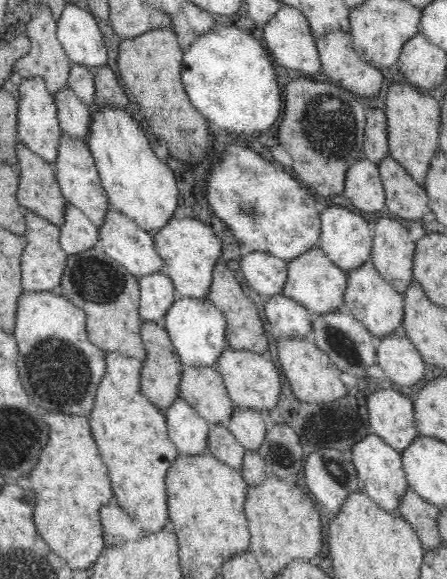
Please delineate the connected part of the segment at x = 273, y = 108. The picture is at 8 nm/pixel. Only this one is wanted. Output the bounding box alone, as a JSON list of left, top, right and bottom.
[181,22,281,134]

